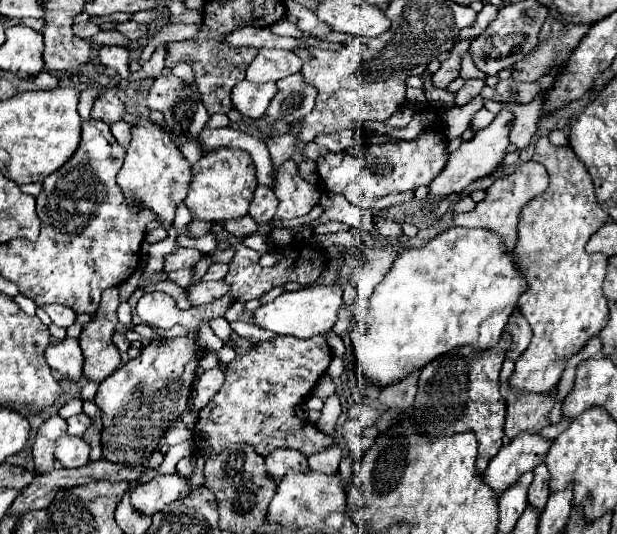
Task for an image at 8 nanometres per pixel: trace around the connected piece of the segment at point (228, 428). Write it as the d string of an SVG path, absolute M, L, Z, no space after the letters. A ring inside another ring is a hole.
M287 335L277 337L271 343L261 341L249 351L239 349L233 341L227 345L235 349L237 359L229 363L223 387L215 393L207 407L201 409L197 419L197 429L207 445L207 455L219 453L233 443L251 443L261 455L267 455L275 447L301 449L305 455L313 455L331 445L327 435L315 427L303 427L303 423L295 417L295 407L305 403L317 379L331 363L331 349L325 337L317 335L311 339L297 339Z

